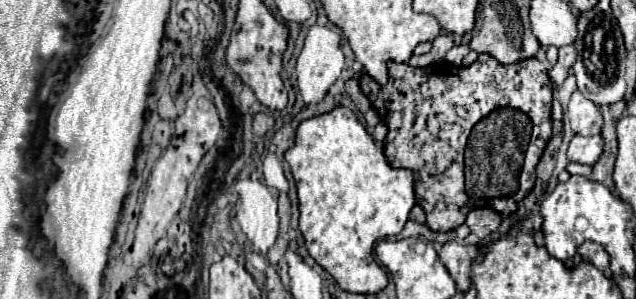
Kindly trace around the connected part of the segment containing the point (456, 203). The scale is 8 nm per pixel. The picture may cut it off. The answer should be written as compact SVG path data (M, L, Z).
M481 54L471 66L453 66L447 62L437 62L427 68L415 68L409 64L395 64L389 62L389 82L385 86L377 84L369 74L359 76L359 84L363 94L371 100L371 106L377 110L381 120L387 120L387 160L395 168L409 168L413 170L415 176L415 196L417 204L425 210L427 214L427 226L435 232L449 232L455 230L457 226L465 224L467 214L475 208L473 200L465 194L465 182L463 182L463 150L469 138L471 128L485 118L491 110L499 106L513 106L523 110L531 120L533 120L533 136L525 154L525 164L523 172L519 176L519 192L515 196L527 196L531 188L535 186L535 168L537 162L551 138L551 82L549 82L549 70L547 64L539 62L537 58L527 58L517 64L503 66L495 58Z

